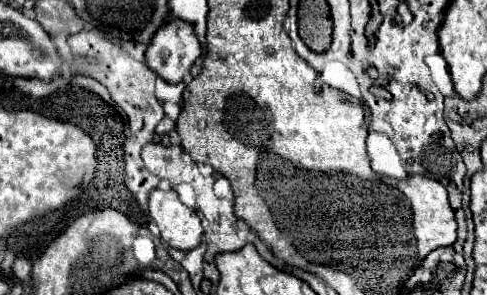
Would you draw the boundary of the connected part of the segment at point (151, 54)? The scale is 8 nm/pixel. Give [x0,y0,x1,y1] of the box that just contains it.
[145,17,201,83]

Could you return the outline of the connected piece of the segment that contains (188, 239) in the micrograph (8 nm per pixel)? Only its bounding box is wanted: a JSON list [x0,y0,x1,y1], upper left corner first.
[149,189,203,251]

